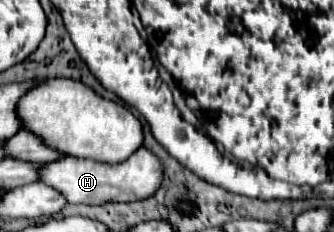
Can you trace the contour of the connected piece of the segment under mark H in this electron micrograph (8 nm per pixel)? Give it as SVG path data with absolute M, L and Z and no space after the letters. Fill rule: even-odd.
M138 148L120 164L100 164L88 158L60 158L38 168L38 182L58 190L70 204L102 204L102 202L132 202L154 194L162 182L162 164L146 150Z

